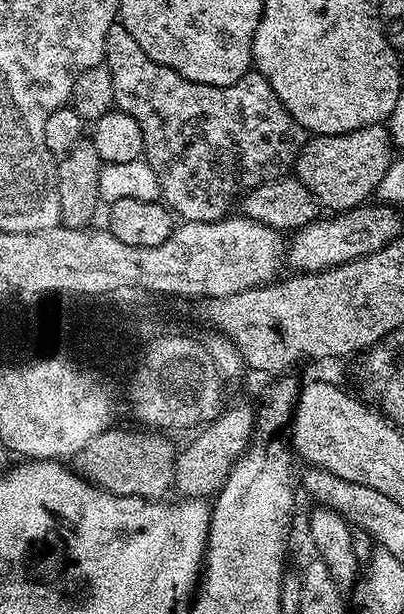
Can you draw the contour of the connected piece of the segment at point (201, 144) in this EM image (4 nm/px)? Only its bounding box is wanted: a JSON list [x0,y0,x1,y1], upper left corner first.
[103,22,309,222]

